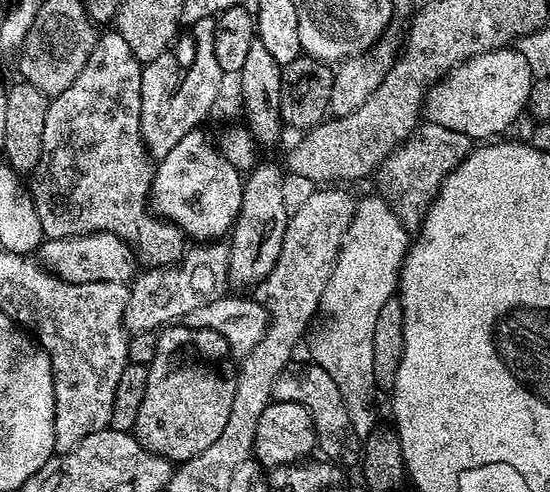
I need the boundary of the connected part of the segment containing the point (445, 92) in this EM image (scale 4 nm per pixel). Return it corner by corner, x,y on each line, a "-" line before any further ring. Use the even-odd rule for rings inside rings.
517,48
493,49
461,61
457,67
426,90
424,117
427,122
448,127
471,139
494,139
526,109
532,74

